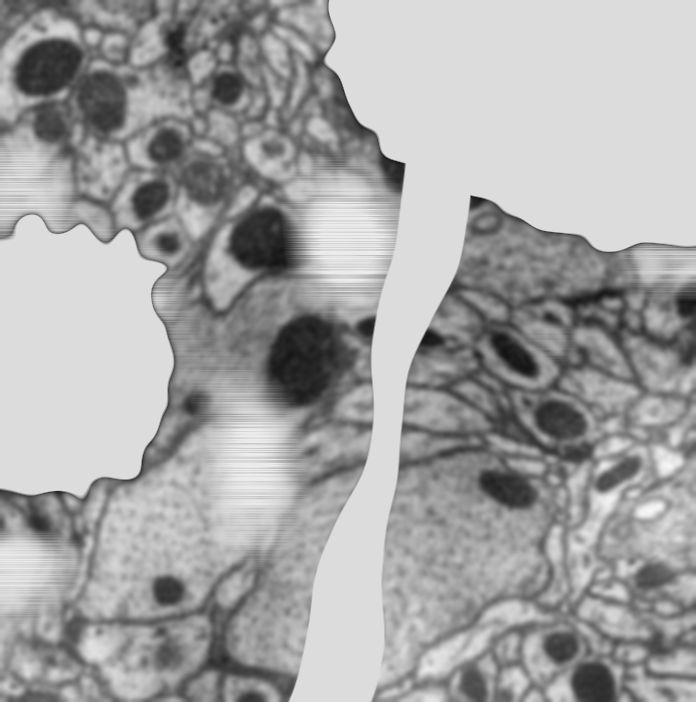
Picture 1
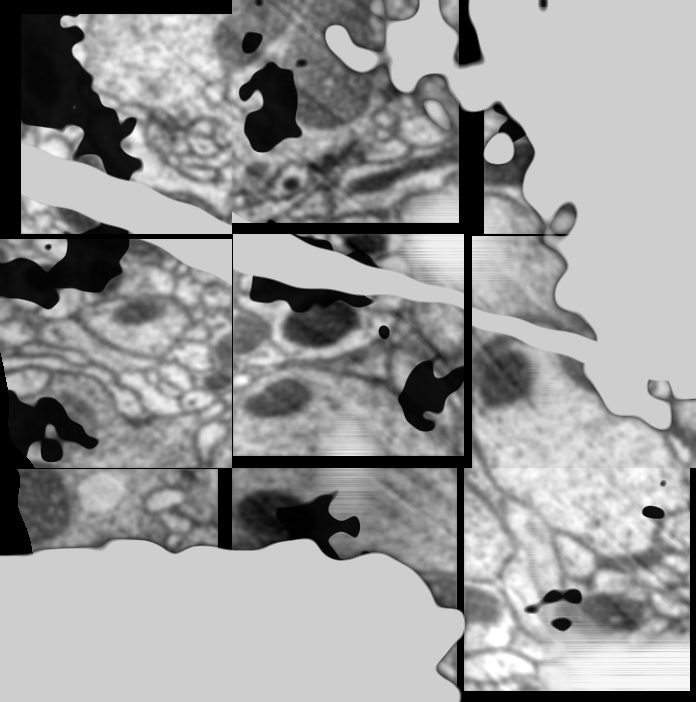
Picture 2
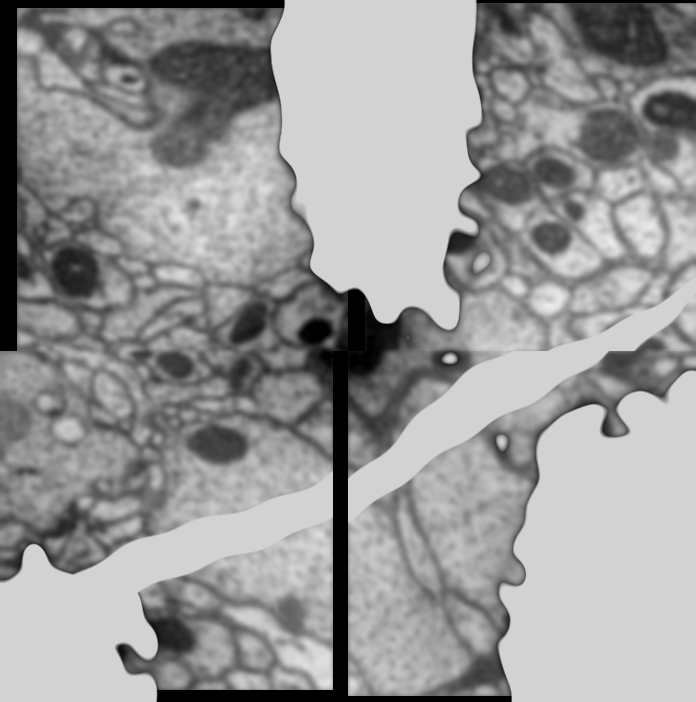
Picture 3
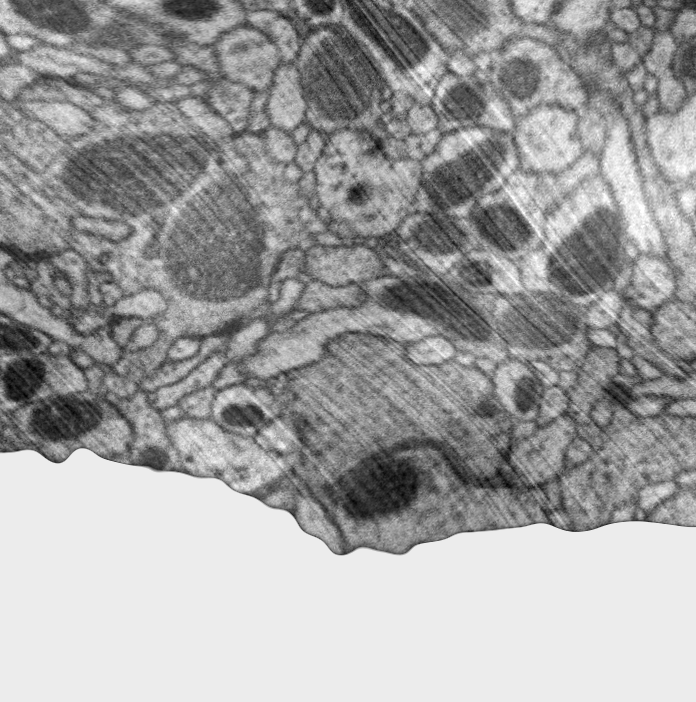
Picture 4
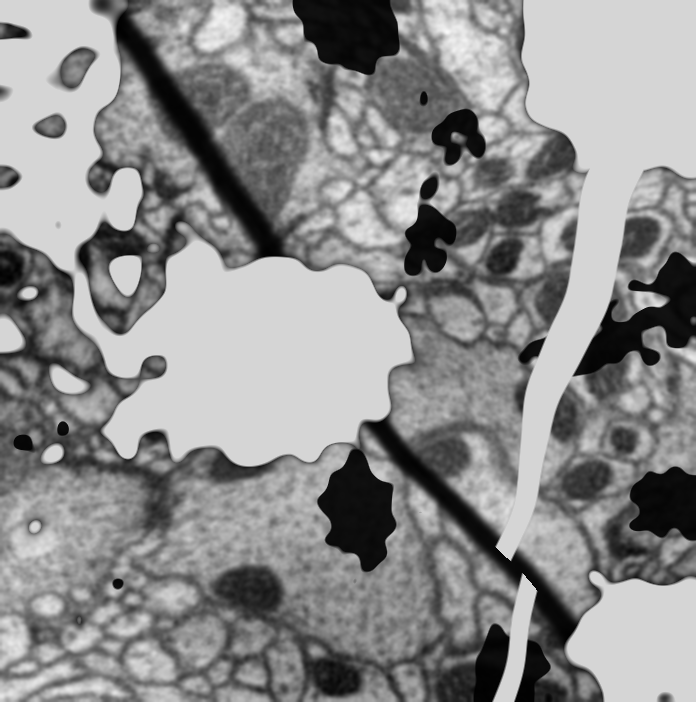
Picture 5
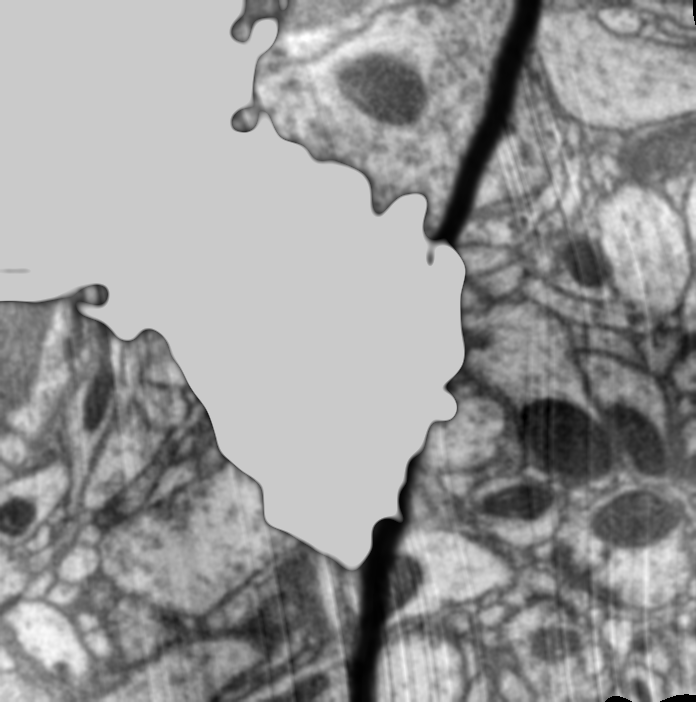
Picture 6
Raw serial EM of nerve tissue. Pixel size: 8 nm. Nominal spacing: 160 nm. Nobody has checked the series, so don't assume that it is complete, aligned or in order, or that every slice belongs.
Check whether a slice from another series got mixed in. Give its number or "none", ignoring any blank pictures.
6

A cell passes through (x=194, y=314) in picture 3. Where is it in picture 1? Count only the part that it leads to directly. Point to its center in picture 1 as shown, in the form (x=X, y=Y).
(x=599, y=348)

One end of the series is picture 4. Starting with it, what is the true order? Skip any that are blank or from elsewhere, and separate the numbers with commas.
4, 2, 5, 3, 1

